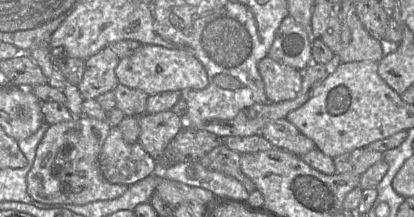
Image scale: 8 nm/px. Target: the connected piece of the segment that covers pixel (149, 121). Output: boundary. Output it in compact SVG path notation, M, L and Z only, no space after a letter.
M172 110L138 117L140 136L138 142L154 158L159 158L173 137L184 127L184 120Z

